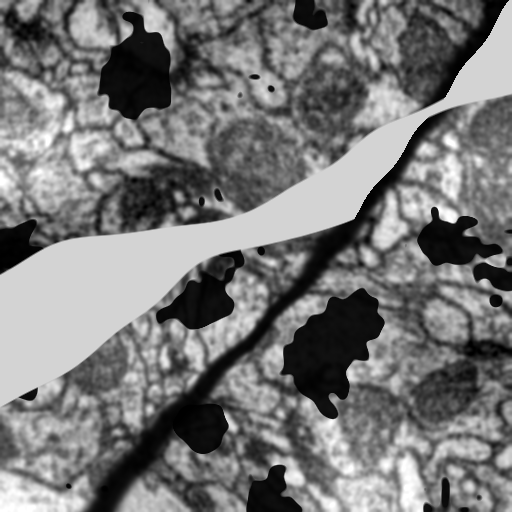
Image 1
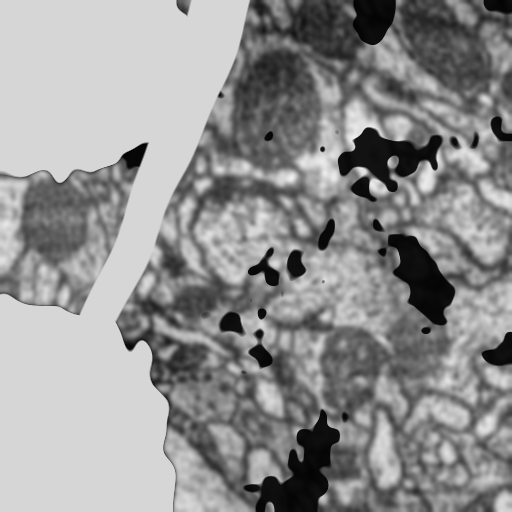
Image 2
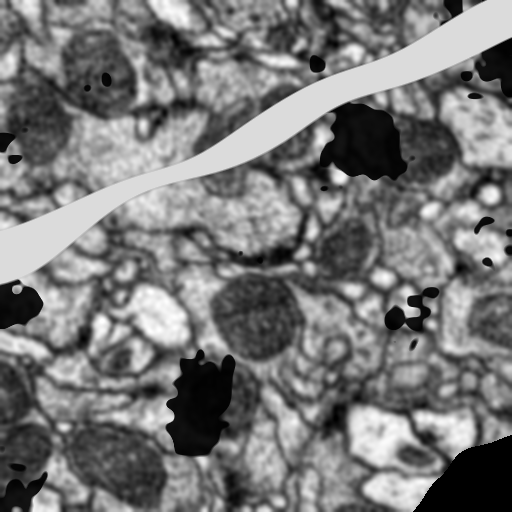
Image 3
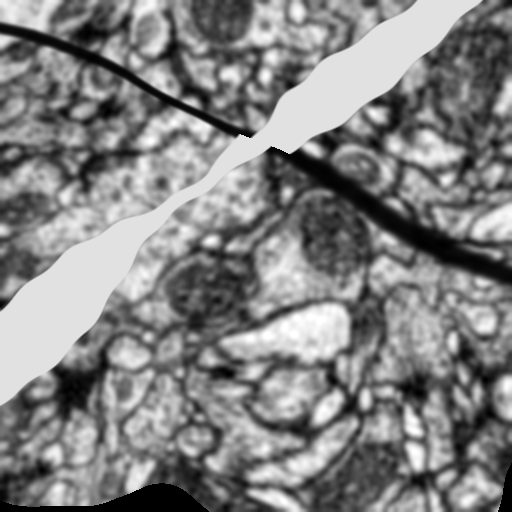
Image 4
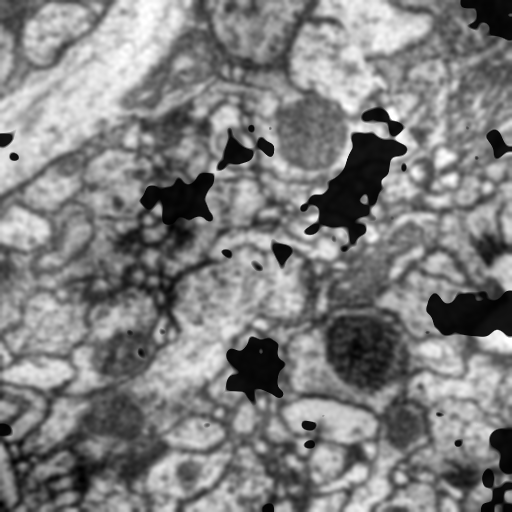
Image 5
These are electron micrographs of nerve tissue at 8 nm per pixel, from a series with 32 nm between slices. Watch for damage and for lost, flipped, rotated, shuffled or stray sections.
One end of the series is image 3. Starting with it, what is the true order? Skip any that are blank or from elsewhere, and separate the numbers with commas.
3, 2, 1, 5, 4

